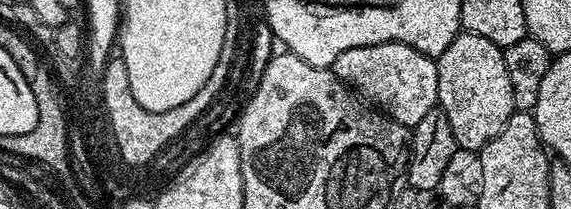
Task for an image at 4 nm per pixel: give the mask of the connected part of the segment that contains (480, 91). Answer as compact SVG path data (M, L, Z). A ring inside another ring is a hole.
M462 30L448 50L438 55L436 63L437 107L448 118L448 126L452 126L459 149L467 148L471 154L477 153L489 140L496 138L500 130L504 130L508 118L516 111L504 51L488 42L488 38L480 38L480 34Z

